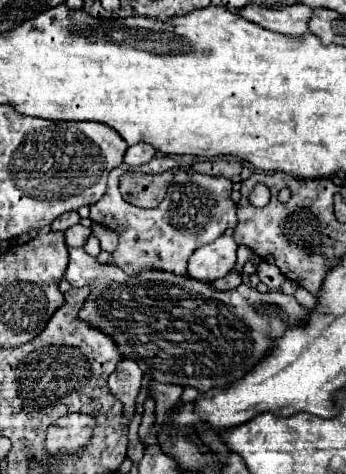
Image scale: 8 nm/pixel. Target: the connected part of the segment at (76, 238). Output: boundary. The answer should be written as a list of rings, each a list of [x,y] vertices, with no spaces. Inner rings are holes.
[[[77,224],[77,226],[69,228],[69,230],[65,230],[65,244],[67,244],[69,248],[85,246],[85,242],[87,242],[89,234],[91,234],[91,230],[89,230],[89,228],[85,228],[85,226]]]

